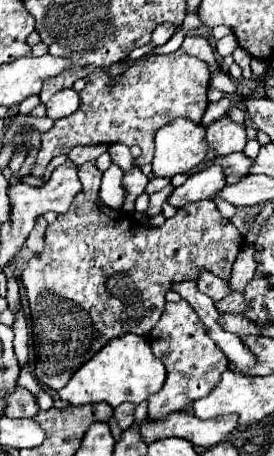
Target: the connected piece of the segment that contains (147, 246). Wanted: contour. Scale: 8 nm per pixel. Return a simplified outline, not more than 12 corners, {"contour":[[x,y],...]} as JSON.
{"contour":[[102,173],[22,273],[34,373],[60,391],[150,333],[174,281],[230,281],[242,235],[212,199],[162,227],[100,201]]}

